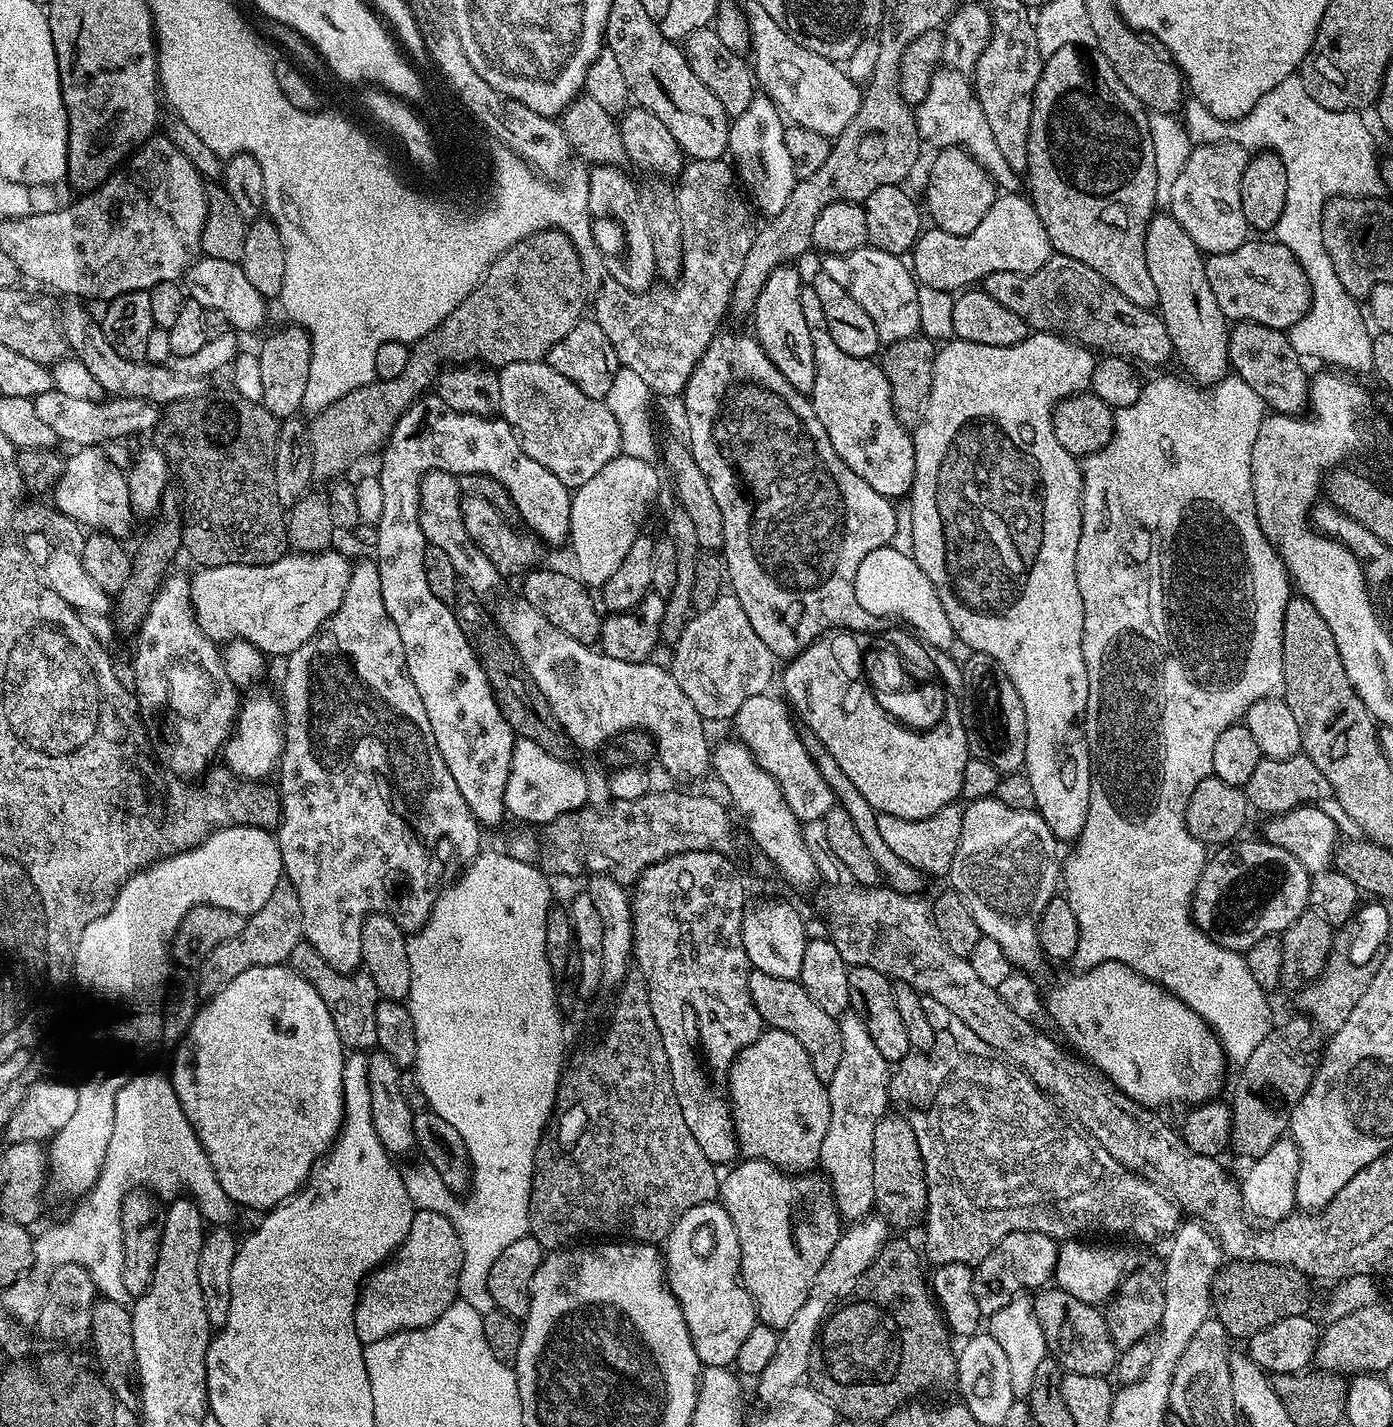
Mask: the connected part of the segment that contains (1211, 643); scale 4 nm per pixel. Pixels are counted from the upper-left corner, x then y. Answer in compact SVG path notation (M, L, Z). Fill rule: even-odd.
M1160 376L1160 377L1158 377L1158 378L1157 378L1157 380L1152 380L1152 381L1150 381L1150 382L1149 382L1149 384L1148 384L1148 381L1147 381L1147 383L1145 383L1145 384L1144 384L1144 385L1143 385L1143 387L1141 387L1141 389L1140 389L1140 393L1139 393L1139 394L1138 394L1138 398L1137 398L1137 399L1136 399L1136 401L1135 401L1135 402L1134 402L1134 403L1133 403L1133 404L1131 404L1131 405L1130 405L1130 406L1126 406L1126 407L1125 407L1125 408L1121 408L1121 409L1119 409L1119 411L1117 411L1117 412L1116 412L1116 413L1115 413L1115 416L1114 416L1114 423L1113 423L1113 425L1112 425L1112 437L1111 437L1111 438L1110 438L1110 442L1109 442L1109 443L1108 443L1108 445L1106 445L1106 447L1104 447L1104 448L1102 448L1102 449L1100 449L1100 451L1098 451L1098 452L1093 452L1093 453L1091 453L1091 454L1089 454L1089 455L1087 455L1087 456L1085 456L1085 457L1083 457L1083 460L1082 460L1082 526L1081 526L1081 527L1080 527L1080 541L1079 541L1079 542L1078 542L1078 558L1077 558L1077 559L1076 559L1076 577L1077 577L1077 578L1078 578L1078 590L1079 590L1079 591L1080 591L1080 593L1081 593L1081 594L1082 594L1082 606L1083 606L1083 607L1084 607L1084 633L1083 633L1083 634L1082 634L1082 658L1083 658L1083 659L1084 659L1084 661L1085 661L1085 662L1086 662L1086 674L1087 674L1087 675L1088 675L1088 719L1087 719L1087 721L1086 721L1086 727L1087 727L1087 729L1088 729L1088 751L1089 751L1089 752L1091 752L1091 753L1092 753L1092 781L1091 781L1091 782L1090 782L1090 802L1089 802L1089 803L1088 803L1088 813L1087 813L1087 814L1086 814L1086 822L1085 822L1085 823L1084 823L1084 828L1083 828L1083 830L1081 830L1081 831L1080 831L1080 835L1079 835L1079 836L1077 836L1077 837L1076 837L1076 839L1075 839L1075 841L1074 841L1074 847L1076 847L1076 849L1074 849L1074 850L1073 850L1073 852L1072 852L1072 853L1070 853L1070 854L1069 854L1069 856L1068 856L1068 861L1067 861L1067 860L1066 860L1066 859L1065 859L1065 860L1064 860L1064 861L1063 861L1063 864L1062 864L1062 884L1063 884L1063 887L1064 887L1064 884L1065 884L1065 886L1066 886L1066 887L1068 887L1068 892L1067 892L1067 891L1066 891L1066 899L1067 899L1067 900L1068 900L1068 901L1069 901L1069 902L1070 902L1070 906L1071 906L1071 907L1072 907L1072 909L1073 909L1073 910L1074 910L1074 914L1075 914L1075 915L1076 915L1076 917L1077 917L1077 918L1078 918L1078 930L1079 930L1079 931L1080 931L1080 937L1079 937L1079 938L1078 938L1078 950L1077 950L1077 951L1076 951L1076 954L1075 954L1075 957L1074 957L1074 964L1077 964L1077 966L1078 966L1078 967L1077 967L1077 969L1080 969L1080 970L1087 970L1087 969L1090 969L1090 968L1093 968L1093 967L1094 967L1094 966L1098 966L1098 965L1099 965L1099 964L1106 964L1106 963L1110 963L1110 962L1113 962L1113 963L1115 963L1115 964L1127 964L1127 965L1128 965L1128 967L1130 967L1130 968L1135 968L1135 969L1136 969L1136 971L1137 971L1137 972L1139 972L1139 973L1140 973L1140 975L1141 975L1141 976L1143 976L1143 977L1144 977L1144 979L1146 979L1146 980L1154 980L1154 981L1156 981L1156 983L1157 983L1157 984L1159 984L1159 985L1160 985L1160 987L1161 987L1161 988L1167 988L1167 989L1168 989L1168 991L1169 991L1169 992L1171 992L1171 993L1172 993L1172 995L1173 995L1173 996L1179 996L1179 997L1180 997L1180 999L1181 999L1181 1000L1183 1000L1183 1001L1184 1001L1184 1003L1185 1003L1185 1004L1187 1004L1187 1005L1188 1005L1188 1007L1189 1007L1189 1008L1193 1008L1193 1009L1194 1009L1194 1011L1195 1011L1195 1012L1196 1012L1196 1013L1197 1013L1197 1014L1199 1014L1199 1015L1200 1015L1200 1016L1201 1016L1201 1018L1202 1018L1202 1019L1203 1019L1203 1020L1206 1020L1206 1021L1208 1021L1208 1023L1209 1023L1209 1025L1210 1025L1210 1027L1211 1027L1211 1029L1212 1029L1212 1031L1213 1031L1213 1032L1215 1032L1215 1033L1216 1033L1216 1035L1217 1035L1217 1037L1218 1037L1218 1039L1219 1039L1219 1041L1220 1041L1220 1043L1221 1043L1221 1045L1222 1045L1222 1047L1223 1047L1223 1049L1224 1049L1224 1051L1225 1051L1225 1053L1226 1053L1226 1056L1227 1056L1227 1059L1228 1059L1228 1060L1229 1060L1229 1061L1231 1061L1231 1063L1232 1063L1232 1060L1233 1060L1233 1062L1234 1062L1234 1063L1236 1063L1236 1066L1243 1066L1243 1064L1244 1064L1244 1063L1245 1063L1245 1062L1246 1062L1246 1061L1247 1061L1247 1060L1248 1060L1248 1059L1249 1059L1249 1058L1250 1058L1250 1054L1254 1054L1254 1050L1258 1050L1258 1046L1259 1046L1259 1045L1260 1045L1260 1043L1261 1043L1261 1042L1262 1042L1262 1041L1264 1041L1264 1038L1265 1038L1265 1036L1267 1036L1267 1035L1268 1035L1268 1033L1269 1033L1269 1031L1270 1031L1270 1025L1268 1025L1268 1000L1269 1000L1269 997L1268 997L1268 996L1267 996L1267 995L1266 995L1266 994L1265 994L1265 993L1264 993L1264 991L1262 991L1262 989L1260 989L1260 987L1259 987L1259 986L1258 986L1258 982L1254 982L1254 974L1250 974L1250 970L1249 970L1249 969L1248 969L1248 967L1247 967L1247 966L1246 966L1246 962L1245 962L1245 961L1244 961L1244 957L1243 957L1243 955L1241 955L1241 953L1238 953L1238 952L1232 952L1232 951L1230 951L1230 950L1229 950L1229 949L1228 949L1228 948L1224 948L1224 947L1222 947L1222 945L1220 945L1220 944L1216 944L1216 943L1214 943L1214 942L1213 942L1213 940L1210 940L1210 939L1208 939L1208 937L1207 937L1207 936L1205 936L1205 935L1204 935L1204 933L1203 933L1203 932L1201 932L1201 931L1200 931L1200 929L1199 929L1199 928L1197 928L1197 926L1196 926L1196 923L1194 923L1194 922L1193 922L1193 920L1192 920L1192 910L1191 910L1191 907L1190 907L1190 905L1191 905L1191 903L1192 903L1192 895L1193 895L1193 894L1194 894L1194 890L1195 890L1195 889L1196 889L1196 884L1197 884L1197 883L1198 883L1198 882L1199 882L1199 880L1200 880L1200 875L1202 875L1202 874L1203 874L1203 873L1204 873L1204 865L1205 865L1205 863L1206 863L1206 855L1205 855L1205 856L1204 856L1204 852L1206 852L1206 848L1205 848L1205 845L1203 845L1203 844L1201 844L1201 843L1200 843L1200 841L1198 841L1198 840L1195 840L1195 838L1194 838L1194 837L1193 837L1193 836L1192 836L1192 835L1191 835L1191 834L1190 834L1190 830L1189 830L1189 829L1188 829L1188 827L1187 827L1187 826L1186 826L1186 822L1185 822L1185 821L1184 821L1184 811L1185 811L1185 810L1186 810L1186 806L1187 806L1187 805L1188 805L1188 803L1189 803L1189 802L1190 802L1190 794L1194 794L1194 790L1195 790L1195 789L1196 789L1196 787L1197 787L1197 786L1198 786L1198 782L1202 782L1202 781L1203 781L1203 780L1205 780L1205 778L1207 778L1207 777L1208 777L1208 776L1210 776L1210 775L1212 775L1212 759L1213 759L1213 758L1214 758L1214 742L1218 742L1218 734L1222 734L1222 730L1226 730L1226 729L1227 729L1227 728L1229 728L1229 727L1230 727L1230 726L1231 726L1231 725L1232 725L1232 724L1234 724L1234 723L1237 723L1237 721L1239 721L1239 720L1240 720L1240 719L1241 719L1241 717L1243 717L1243 716L1244 716L1244 715L1245 715L1245 713L1247 713L1247 711L1248 711L1248 709L1249 709L1249 708L1250 708L1250 707L1251 707L1251 706L1252 706L1252 705L1253 705L1253 704L1257 704L1257 703L1259 703L1259 701L1260 701L1260 700L1266 700L1266 699L1269 699L1269 698L1276 698L1276 697L1279 697L1279 696L1280 696L1280 695L1281 695L1281 693L1283 693L1283 690L1284 690L1284 647L1283 647L1283 646L1282 646L1282 640L1276 640L1276 620L1264 620L1264 624L1268 624L1268 628L1252 628L1252 624L1248 624L1248 604L1240 604L1240 600L1244 600L1244 592L1240 592L1240 588L1244 588L1244 576L1240 576L1240 568L1236 568L1236 548L1232 548L1232 544L1228 544L1228 536L1224 536L1224 532L1216 532L1216 528L1220 528L1220 524L1208 524L1208 516L1204 516L1204 512L1200 512L1200 516L1192 516L1192 512L1188 512L1188 520L1184 520L1184 516L1176 516L1176 512L1180 512L1180 508L1176 508L1176 480L1180 480L1180 472L1176 472L1176 460L1172 460L1172 456L1168 456L1168 452L1172 452L1172 448L1168 448L1168 444L1172 444L1172 440L1180 440L1180 407L1182 407L1182 406L1183 406L1183 404L1185 404L1185 403L1186 403L1186 397L1184 397L1184 392L1183 392L1183 390L1182 390L1182 389L1180 389L1180 384L1179 384L1179 382L1178 382L1178 381L1176 381L1176 380L1171 380L1171 378L1170 378L1170 377L1168 377L1168 376ZM1226 568L1232 568L1232 570L1236 570L1236 572L1230 572L1230 574L1238 574L1238 576L1236 576L1236 580L1238 580L1238 586L1236 586L1236 588L1238 588L1238 604L1240 604L1240 608L1236 608L1236 610L1234 610L1234 612L1230 612L1230 598L1232 598L1232 594L1230 594L1230 592L1228 592L1228 590L1226 590L1226 572L1228 572L1228 570L1226 570Z

